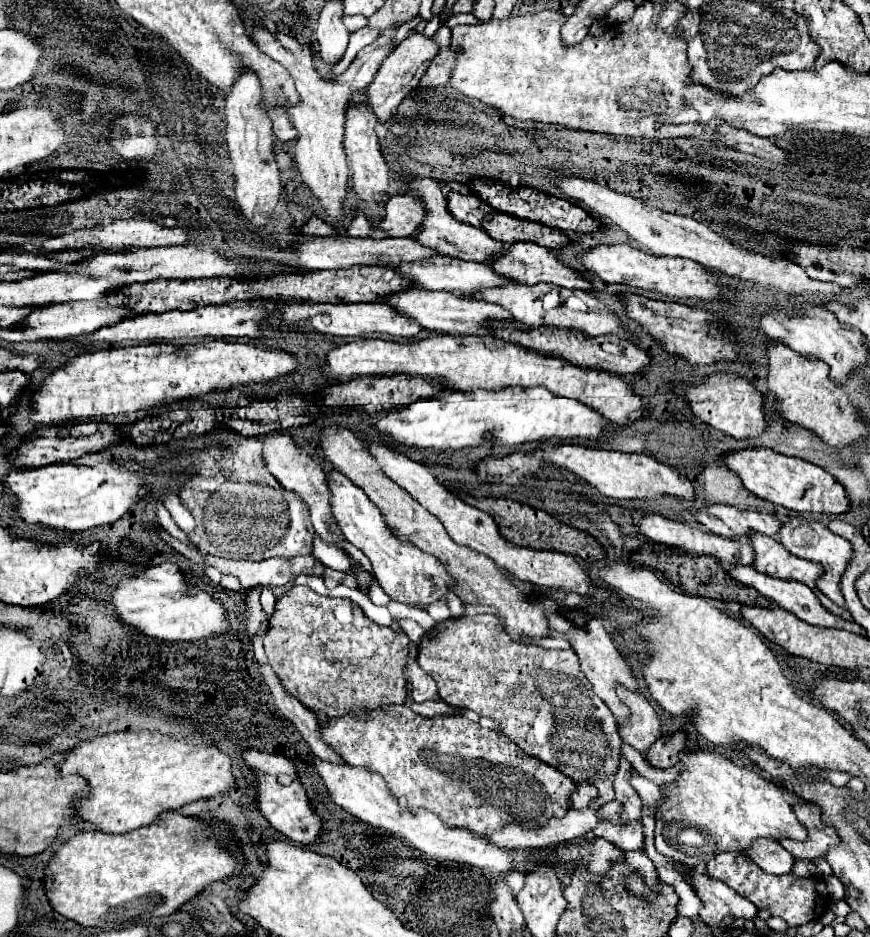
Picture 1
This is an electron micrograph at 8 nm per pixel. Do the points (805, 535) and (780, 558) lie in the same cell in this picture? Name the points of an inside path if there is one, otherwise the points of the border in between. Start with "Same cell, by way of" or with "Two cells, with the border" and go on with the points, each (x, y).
Two cells, with the border (776, 537), (790, 553), (802, 557), (802, 559), (815, 561), (823, 567), (823, 573), (816, 581), (816, 587), (833, 602)

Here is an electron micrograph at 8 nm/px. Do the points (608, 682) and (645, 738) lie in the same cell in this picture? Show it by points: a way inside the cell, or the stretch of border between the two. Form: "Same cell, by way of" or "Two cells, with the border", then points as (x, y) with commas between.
Two cells, with the border (618, 724), (625, 726), (631, 715), (629, 707), (619, 698), (617, 692), (619, 687), (628, 688), (634, 693), (642, 692)

